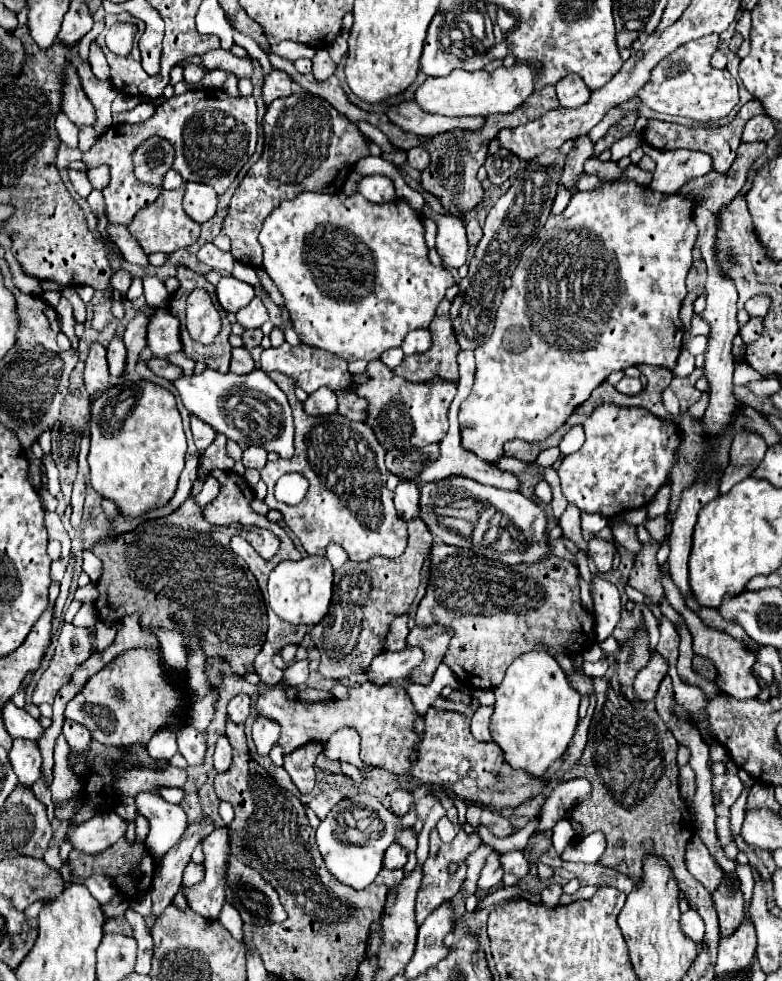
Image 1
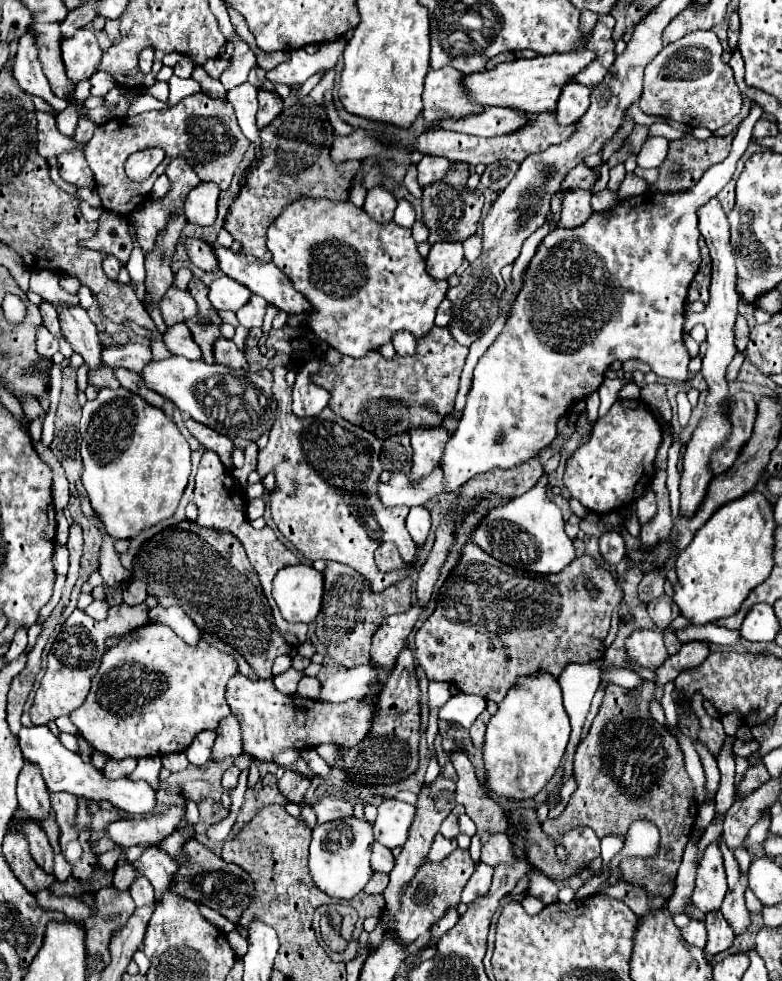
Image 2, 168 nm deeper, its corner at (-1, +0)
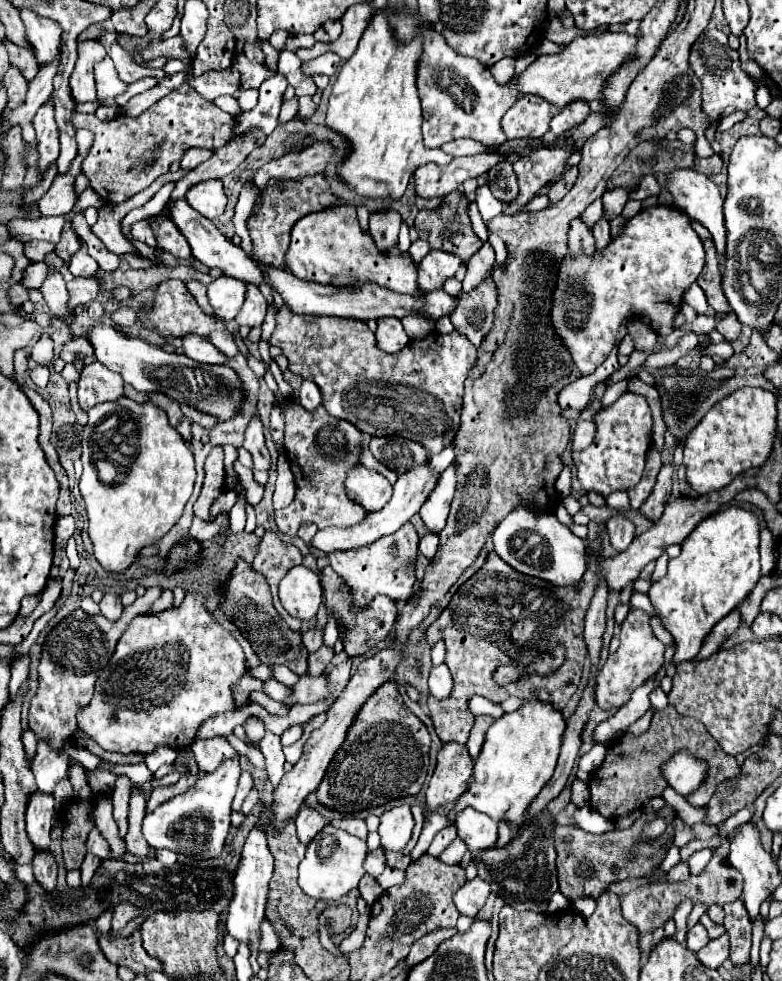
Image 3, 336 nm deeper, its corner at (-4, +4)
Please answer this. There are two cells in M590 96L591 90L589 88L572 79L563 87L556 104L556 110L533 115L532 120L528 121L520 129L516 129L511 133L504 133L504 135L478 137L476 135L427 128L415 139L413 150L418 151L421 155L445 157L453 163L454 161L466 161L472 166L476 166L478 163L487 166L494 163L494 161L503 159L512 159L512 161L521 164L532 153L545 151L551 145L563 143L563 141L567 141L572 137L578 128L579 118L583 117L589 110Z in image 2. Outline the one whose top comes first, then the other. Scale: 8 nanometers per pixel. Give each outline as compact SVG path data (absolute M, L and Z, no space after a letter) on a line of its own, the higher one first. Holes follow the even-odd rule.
M572 79L563 87L556 104L557 119L561 125L578 121L589 110L591 90Z
M551 110L533 115L532 120L528 121L520 129L493 137L478 137L476 135L427 128L415 139L413 150L418 151L421 155L445 157L453 163L454 161L466 161L472 166L476 166L478 163L487 166L490 163L494 163L494 161L503 159L512 159L512 161L517 161L517 163L521 164L532 153L545 151L551 145L567 141L577 128L578 121L565 126L561 125L557 119L557 111Z

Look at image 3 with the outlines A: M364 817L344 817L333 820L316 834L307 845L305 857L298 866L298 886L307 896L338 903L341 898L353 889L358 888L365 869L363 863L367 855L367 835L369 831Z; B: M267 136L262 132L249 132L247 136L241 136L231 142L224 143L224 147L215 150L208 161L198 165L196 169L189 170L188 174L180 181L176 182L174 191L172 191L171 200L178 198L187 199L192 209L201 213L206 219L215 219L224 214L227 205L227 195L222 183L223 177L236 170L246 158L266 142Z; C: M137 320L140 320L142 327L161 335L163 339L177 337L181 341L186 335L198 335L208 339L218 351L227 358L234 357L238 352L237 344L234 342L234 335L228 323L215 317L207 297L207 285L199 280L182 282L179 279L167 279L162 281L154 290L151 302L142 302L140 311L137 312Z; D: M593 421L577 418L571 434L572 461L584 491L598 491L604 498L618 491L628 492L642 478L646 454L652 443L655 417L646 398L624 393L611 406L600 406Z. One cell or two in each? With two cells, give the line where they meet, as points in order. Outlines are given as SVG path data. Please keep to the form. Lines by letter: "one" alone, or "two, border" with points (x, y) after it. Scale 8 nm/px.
A: two, border (330, 824), (348, 832), (366, 840)
B: two, border (221, 180), (205, 179), (197, 181), (184, 194), (185, 197)
C: two, border (185, 282), (185, 287), (195, 302), (208, 314), (214, 316)
D: two, border (594, 420), (594, 433), (591, 441), (580, 450), (572, 451)

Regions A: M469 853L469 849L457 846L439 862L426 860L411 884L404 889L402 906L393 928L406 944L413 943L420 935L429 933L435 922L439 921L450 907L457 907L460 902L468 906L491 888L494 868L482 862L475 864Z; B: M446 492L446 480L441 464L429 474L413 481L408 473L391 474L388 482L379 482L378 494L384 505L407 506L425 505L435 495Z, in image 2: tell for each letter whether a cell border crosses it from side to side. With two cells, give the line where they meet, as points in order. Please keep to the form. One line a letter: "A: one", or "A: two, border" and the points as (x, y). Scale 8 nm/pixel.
A: two, border (476, 864), (460, 893), (461, 901)
B: one

